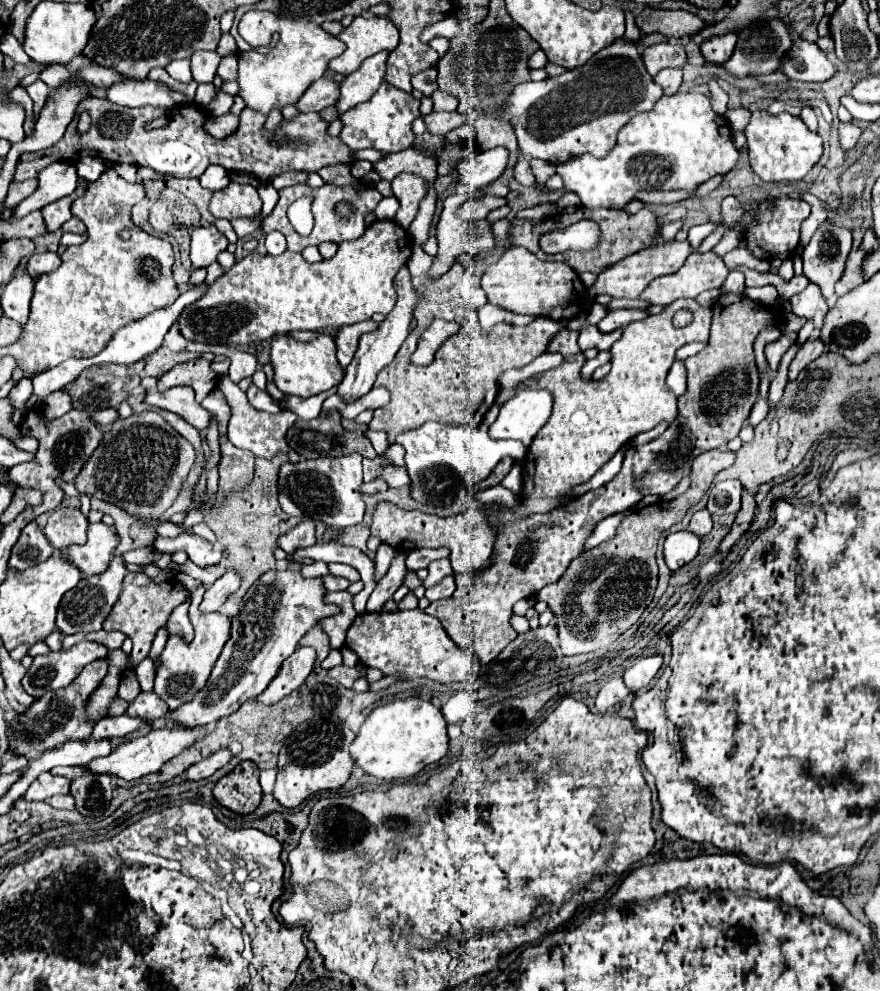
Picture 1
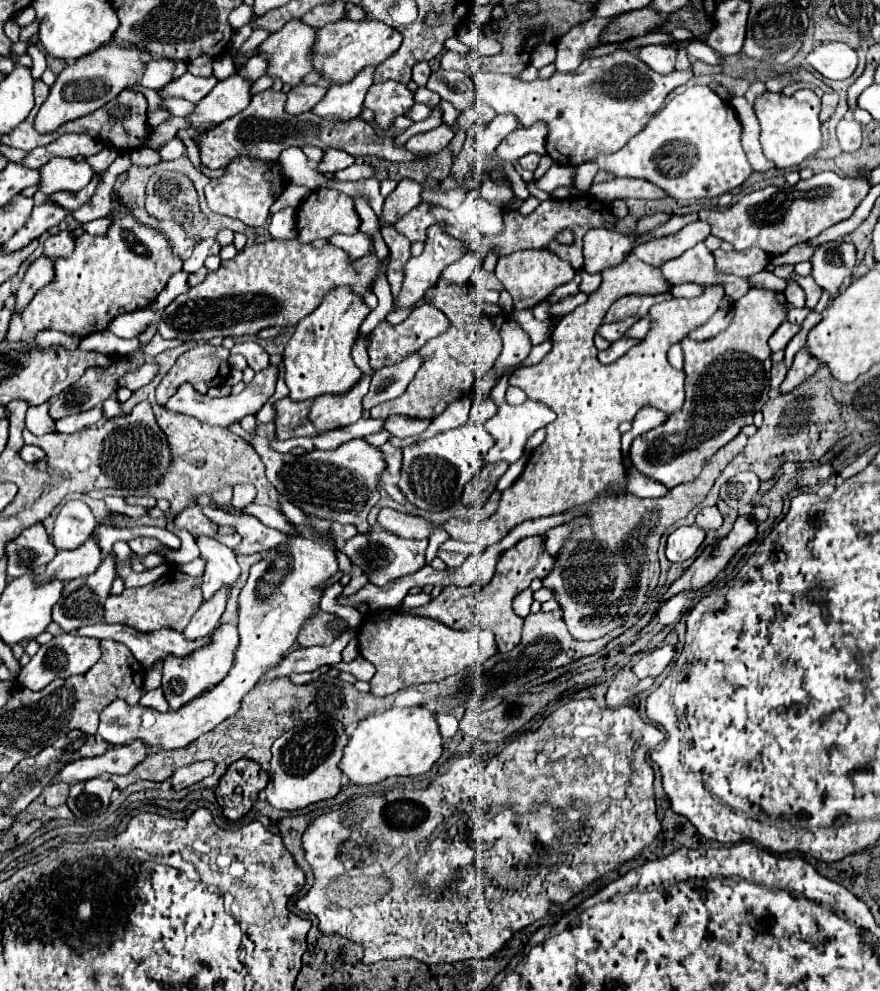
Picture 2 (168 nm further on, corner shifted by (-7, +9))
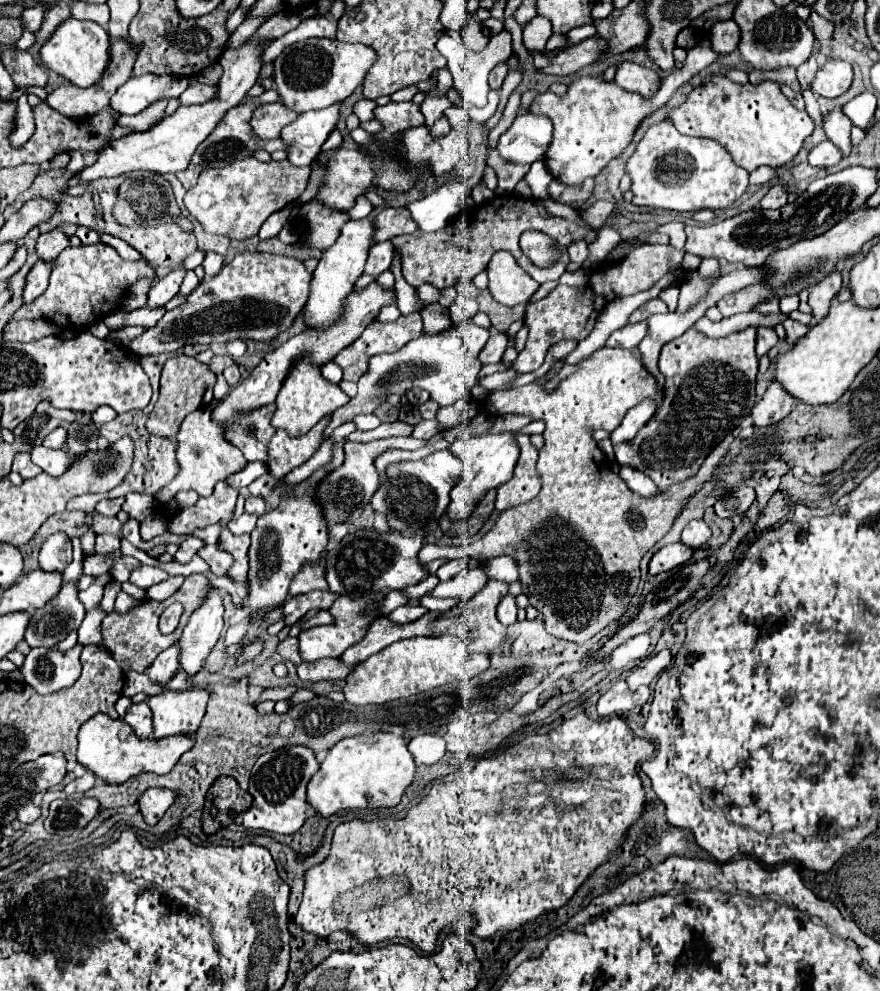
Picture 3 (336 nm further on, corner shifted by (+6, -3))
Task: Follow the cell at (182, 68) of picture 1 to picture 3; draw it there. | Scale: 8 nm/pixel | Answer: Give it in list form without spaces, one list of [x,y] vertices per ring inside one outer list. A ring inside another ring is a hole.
[[[144,74],[130,78],[110,98],[110,108],[118,114],[134,116],[158,100],[178,98],[188,87],[188,78]]]

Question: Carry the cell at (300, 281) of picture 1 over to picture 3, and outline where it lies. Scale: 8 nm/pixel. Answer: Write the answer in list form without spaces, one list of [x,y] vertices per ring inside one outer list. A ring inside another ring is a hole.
[[[242,252],[242,254],[236,254],[234,256],[234,260],[232,262],[228,262],[216,276],[212,276],[212,278],[206,278],[206,280],[202,280],[200,284],[198,284],[198,288],[194,288],[194,292],[186,298],[186,302],[182,304],[182,306],[178,306],[178,308],[174,308],[174,310],[170,310],[170,312],[166,312],[164,316],[162,316],[162,320],[154,326],[154,328],[148,328],[142,336],[136,336],[132,342],[130,342],[130,350],[134,352],[134,354],[138,354],[138,356],[146,356],[146,354],[162,354],[162,352],[174,352],[174,350],[178,350],[180,346],[184,346],[184,344],[212,344],[212,342],[222,342],[222,344],[226,344],[226,342],[230,342],[230,340],[236,340],[236,338],[240,338],[240,340],[270,340],[270,338],[274,338],[274,336],[278,336],[278,332],[284,332],[286,328],[290,328],[292,326],[292,322],[294,322],[294,318],[298,316],[298,312],[304,308],[304,304],[306,304],[306,300],[308,300],[308,288],[310,288],[310,280],[312,280],[312,274],[304,268],[304,262],[302,260],[298,260],[298,258],[288,258],[288,256],[276,256],[276,254],[262,254],[262,252]]]

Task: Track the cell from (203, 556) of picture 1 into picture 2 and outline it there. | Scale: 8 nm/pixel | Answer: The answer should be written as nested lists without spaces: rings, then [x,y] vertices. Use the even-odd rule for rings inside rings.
[[[197,536],[195,538],[201,558],[205,560],[205,574],[203,574],[203,598],[211,598],[223,584],[231,586],[239,576],[239,564],[235,560],[235,552],[221,544],[211,536]]]

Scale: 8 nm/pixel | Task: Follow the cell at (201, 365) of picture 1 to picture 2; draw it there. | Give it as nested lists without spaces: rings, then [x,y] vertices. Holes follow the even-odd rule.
[[[197,344],[195,348],[181,354],[175,366],[163,376],[161,384],[157,386],[157,402],[167,404],[169,396],[175,388],[183,382],[191,382],[193,388],[201,394],[207,394],[209,388],[221,386],[229,378],[229,350],[223,346],[211,344]]]

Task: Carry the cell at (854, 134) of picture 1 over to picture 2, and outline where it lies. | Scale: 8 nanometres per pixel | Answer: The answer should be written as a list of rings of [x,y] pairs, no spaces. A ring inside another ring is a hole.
[[[843,118],[837,126],[837,138],[839,138],[839,144],[845,152],[855,152],[861,146],[863,124],[859,124],[853,118]]]

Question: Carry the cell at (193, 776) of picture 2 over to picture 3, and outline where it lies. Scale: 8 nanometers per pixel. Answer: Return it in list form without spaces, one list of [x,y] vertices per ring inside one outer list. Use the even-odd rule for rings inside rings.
[[[150,788],[138,798],[138,810],[148,826],[154,826],[172,804],[174,792],[168,792],[168,788]]]

